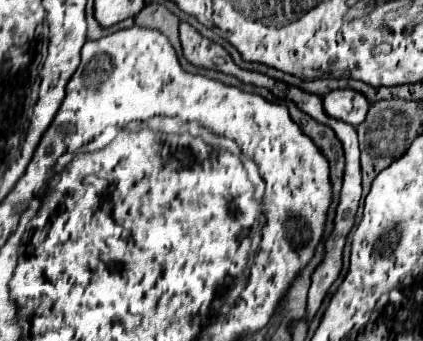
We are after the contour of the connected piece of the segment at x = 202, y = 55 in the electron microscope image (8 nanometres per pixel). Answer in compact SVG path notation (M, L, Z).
M185 22L179 24L179 40L181 40L183 56L187 58L189 64L197 68L209 68L209 70L215 68L215 70L225 72L225 64L231 62L227 58L227 52L221 46L213 44L211 40L201 36L193 26Z

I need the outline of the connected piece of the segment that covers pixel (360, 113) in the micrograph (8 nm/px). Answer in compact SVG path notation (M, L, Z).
M349 88L347 90L331 90L323 98L323 110L331 118L359 126L367 116L369 102L361 92L355 92Z

